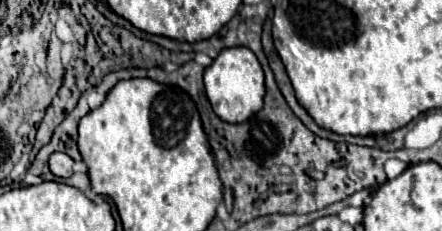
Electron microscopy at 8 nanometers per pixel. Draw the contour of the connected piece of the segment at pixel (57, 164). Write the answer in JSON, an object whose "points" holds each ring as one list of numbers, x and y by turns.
{"points":[[52,153,50,155,50,171,56,177,70,177,74,161,66,153]]}

